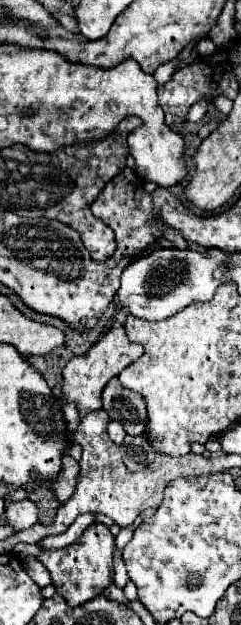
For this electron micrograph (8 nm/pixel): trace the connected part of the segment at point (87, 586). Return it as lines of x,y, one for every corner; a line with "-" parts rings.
91,524
75,544
61,550
43,550
39,560
49,570
53,586
67,600
67,604
81,606
103,594
103,590
113,584
113,550
115,538
109,528
105,524

